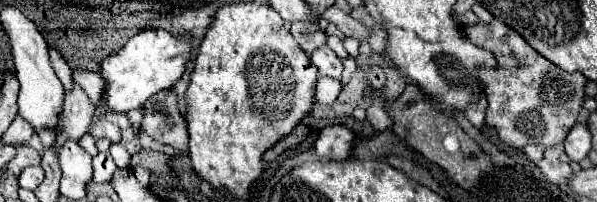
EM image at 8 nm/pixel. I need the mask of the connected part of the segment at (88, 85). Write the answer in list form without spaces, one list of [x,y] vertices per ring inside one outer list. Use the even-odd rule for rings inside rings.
[[[81,70],[81,72],[73,72],[73,78],[85,90],[89,100],[93,100],[93,106],[99,106],[99,102],[103,98],[103,92],[107,88],[107,80],[101,76],[101,72]]]

